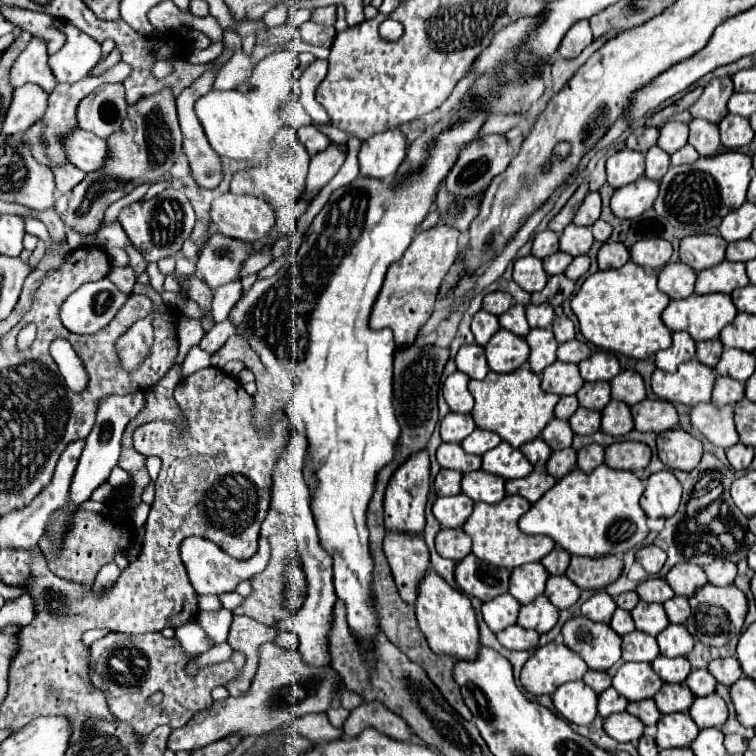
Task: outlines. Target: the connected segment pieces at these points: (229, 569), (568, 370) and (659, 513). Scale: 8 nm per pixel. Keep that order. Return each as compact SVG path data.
M188 537L182 541L182 547L180 547L180 555L182 555L182 561L184 561L184 567L188 571L188 579L194 587L194 591L198 595L220 595L220 593L228 593L228 591L234 591L234 587L240 583L240 581L246 581L254 575L258 575L266 565L268 565L268 559L270 559L270 545L268 541L262 537L260 539L260 547L258 547L258 553L248 559L248 561L236 561L232 559L228 553L224 553L216 543L208 541L208 539L202 539L202 537Z
M556 361L542 371L542 389L546 393L576 395L582 385L584 385L584 379L580 377L578 365L574 363Z
M658 471L648 477L644 495L640 497L640 507L648 517L672 517L680 507L682 485L672 471Z

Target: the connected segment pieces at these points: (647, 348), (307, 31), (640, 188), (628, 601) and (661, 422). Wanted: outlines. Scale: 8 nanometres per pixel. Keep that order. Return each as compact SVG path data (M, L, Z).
M628 261L620 269L596 271L588 275L580 291L572 297L572 311L578 319L580 333L592 345L626 357L646 359L672 345L672 333L660 319L668 303L670 297L656 287L656 275Z
M306 21L302 25L302 39L310 45L322 45L322 47L330 47L334 41L336 29L334 27L326 27L326 25L318 25L312 21Z
M642 177L622 189L616 189L610 207L612 213L620 219L634 219L640 217L644 211L648 211L654 205L656 197L658 197L658 183Z
M626 591L626 593L620 593L620 595L616 597L616 603L618 603L618 607L620 607L620 609L632 611L632 609L636 607L636 603L638 603L638 595L636 595L636 591Z
M644 399L642 403L632 407L634 427L638 431L654 431L662 433L666 429L674 429L678 425L678 413L670 401L662 399Z

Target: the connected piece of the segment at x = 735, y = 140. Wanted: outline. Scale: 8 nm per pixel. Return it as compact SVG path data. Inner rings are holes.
M728 113L720 123L720 141L722 145L726 145L728 149L734 149L734 147L742 147L742 145L748 145L754 137L754 131L748 123L748 119L744 117L738 117L738 115L732 115Z

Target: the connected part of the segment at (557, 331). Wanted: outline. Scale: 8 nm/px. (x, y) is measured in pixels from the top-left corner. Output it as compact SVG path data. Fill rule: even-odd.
M566 315L556 317L552 323L552 333L558 343L566 343L566 341L574 339L574 323Z

